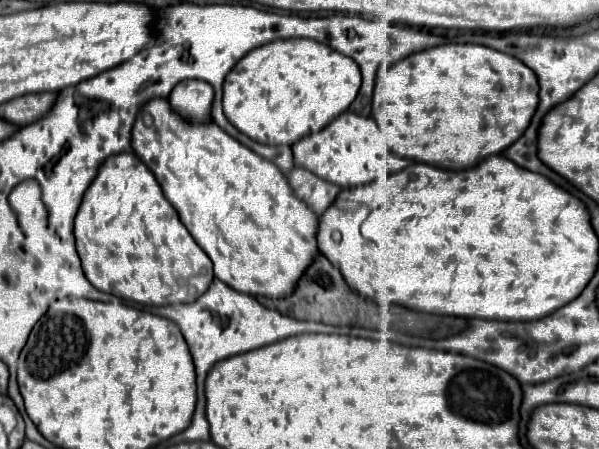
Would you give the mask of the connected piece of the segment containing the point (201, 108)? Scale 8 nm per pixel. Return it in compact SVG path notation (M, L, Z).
M182 80L170 92L170 104L188 120L210 120L214 90L204 80Z

